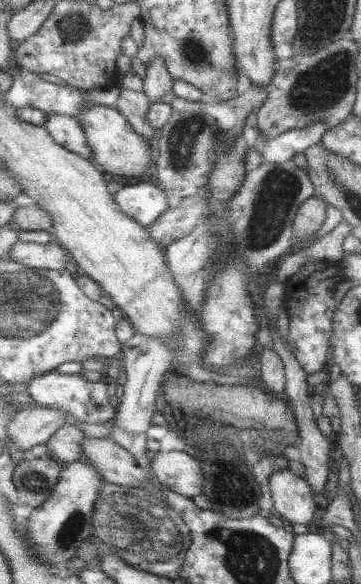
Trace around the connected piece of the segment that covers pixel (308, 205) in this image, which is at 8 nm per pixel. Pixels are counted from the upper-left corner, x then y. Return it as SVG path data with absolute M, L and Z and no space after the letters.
M316 197L306 199L298 207L296 217L292 221L292 239L296 243L308 243L308 239L316 235L316 231L320 231L324 219L326 219L326 203Z

